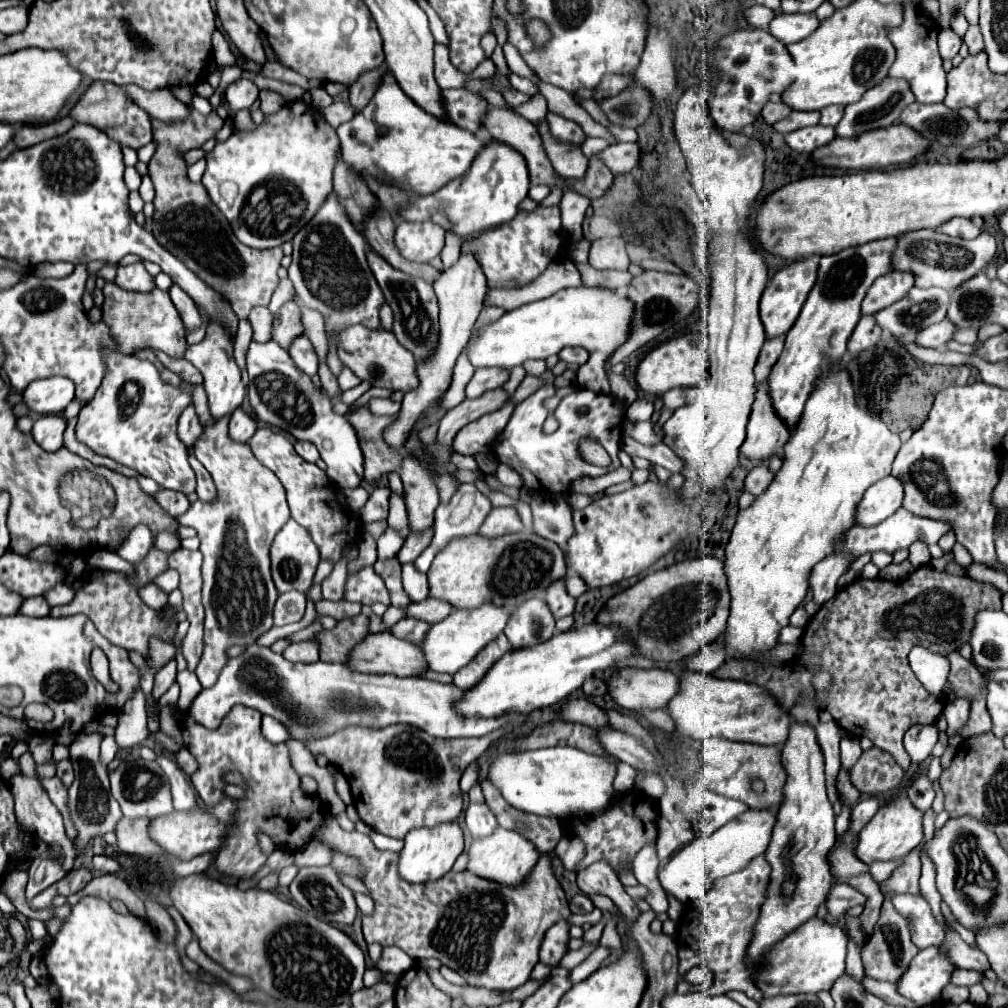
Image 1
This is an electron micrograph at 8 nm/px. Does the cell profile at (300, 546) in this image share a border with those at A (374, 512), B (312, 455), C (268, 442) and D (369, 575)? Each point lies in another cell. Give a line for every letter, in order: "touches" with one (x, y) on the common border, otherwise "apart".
A: apart
B: apart
C: touches (309, 535)
D: apart

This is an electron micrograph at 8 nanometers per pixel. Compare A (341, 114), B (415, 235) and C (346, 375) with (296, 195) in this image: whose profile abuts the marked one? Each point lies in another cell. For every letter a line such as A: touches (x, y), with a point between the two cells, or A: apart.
A: touches (326, 121)
B: apart
C: apart

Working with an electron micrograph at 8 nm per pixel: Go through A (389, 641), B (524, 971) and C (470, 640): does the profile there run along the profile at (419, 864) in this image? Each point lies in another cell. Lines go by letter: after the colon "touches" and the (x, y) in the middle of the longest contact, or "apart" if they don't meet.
A: apart
B: touches (411, 881)
C: apart

